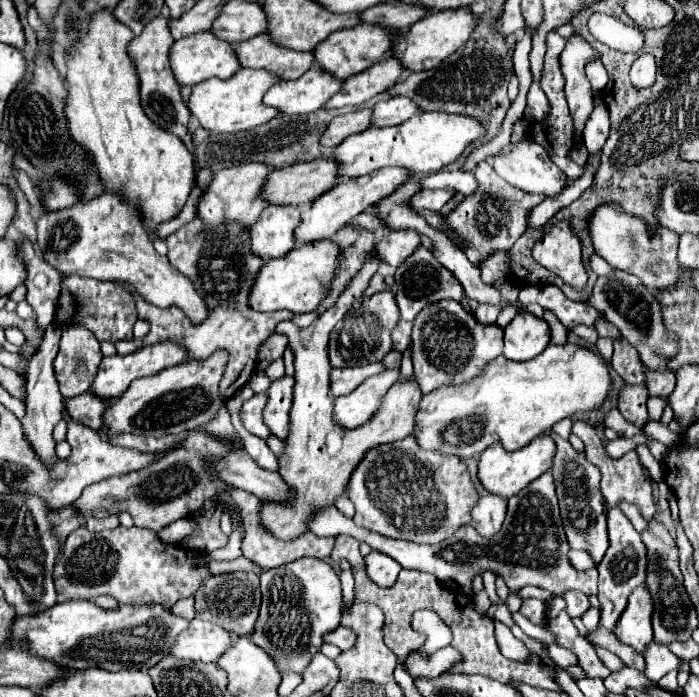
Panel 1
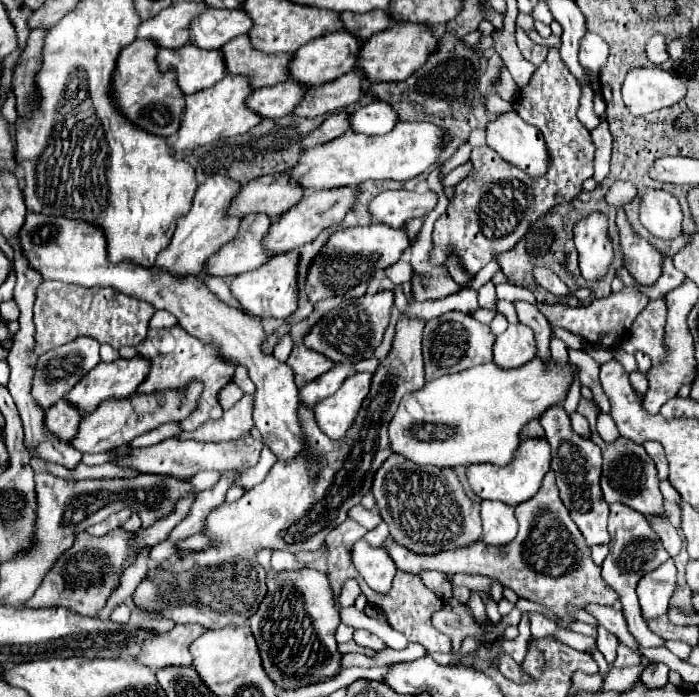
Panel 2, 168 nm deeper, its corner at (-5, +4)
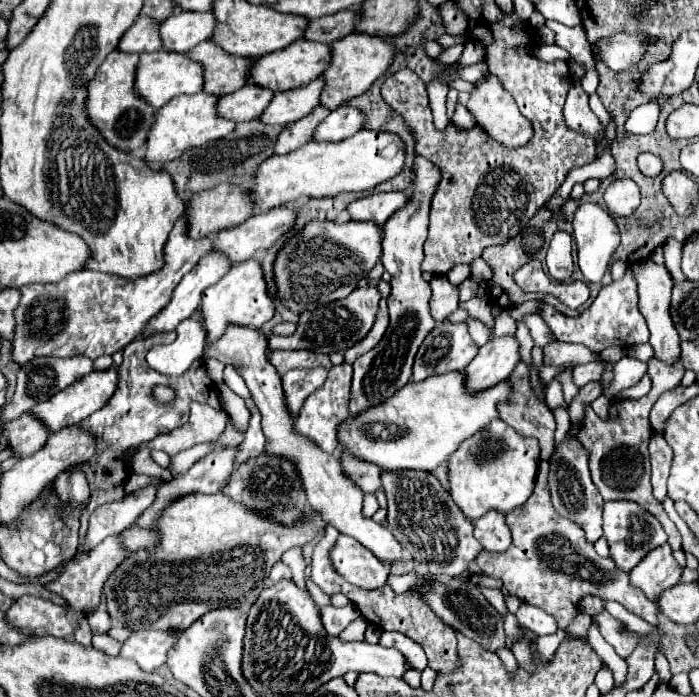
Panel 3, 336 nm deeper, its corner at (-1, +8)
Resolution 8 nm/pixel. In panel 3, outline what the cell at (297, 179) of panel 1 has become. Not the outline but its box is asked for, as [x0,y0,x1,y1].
[185,184,253,240]

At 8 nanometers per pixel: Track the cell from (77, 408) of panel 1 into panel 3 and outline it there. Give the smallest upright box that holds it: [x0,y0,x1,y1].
[3,414,49,458]

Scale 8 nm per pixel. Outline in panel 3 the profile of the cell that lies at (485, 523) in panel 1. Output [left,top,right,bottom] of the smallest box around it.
[475,512,511,552]

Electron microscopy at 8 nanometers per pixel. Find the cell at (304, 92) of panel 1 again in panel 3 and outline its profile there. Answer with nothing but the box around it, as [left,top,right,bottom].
[217,84,273,122]

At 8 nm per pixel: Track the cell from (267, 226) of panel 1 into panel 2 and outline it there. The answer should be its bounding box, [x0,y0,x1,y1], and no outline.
[205,216,273,276]

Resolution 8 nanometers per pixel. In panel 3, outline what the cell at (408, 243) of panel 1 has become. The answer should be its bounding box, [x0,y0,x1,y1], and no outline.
[273,220,381,314]

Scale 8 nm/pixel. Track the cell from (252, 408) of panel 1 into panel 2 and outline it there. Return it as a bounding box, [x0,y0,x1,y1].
[179,394,253,442]

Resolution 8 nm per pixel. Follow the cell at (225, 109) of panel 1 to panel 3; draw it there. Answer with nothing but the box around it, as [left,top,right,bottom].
[143,92,235,170]

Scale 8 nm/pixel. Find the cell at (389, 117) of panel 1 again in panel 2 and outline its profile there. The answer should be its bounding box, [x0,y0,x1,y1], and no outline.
[351,100,397,134]

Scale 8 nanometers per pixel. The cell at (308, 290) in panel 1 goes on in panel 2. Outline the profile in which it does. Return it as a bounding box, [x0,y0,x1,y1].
[231,252,299,318]

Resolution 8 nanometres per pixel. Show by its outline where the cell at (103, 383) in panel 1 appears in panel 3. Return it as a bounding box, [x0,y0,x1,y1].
[29,368,117,432]

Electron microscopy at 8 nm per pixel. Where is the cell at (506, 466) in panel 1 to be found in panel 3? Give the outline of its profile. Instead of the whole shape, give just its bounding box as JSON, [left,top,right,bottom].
[447,418,539,522]

